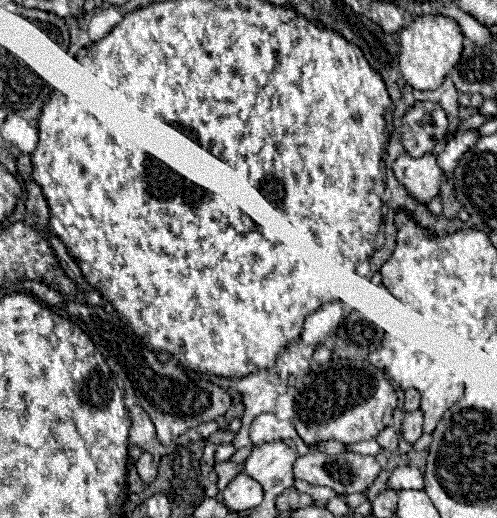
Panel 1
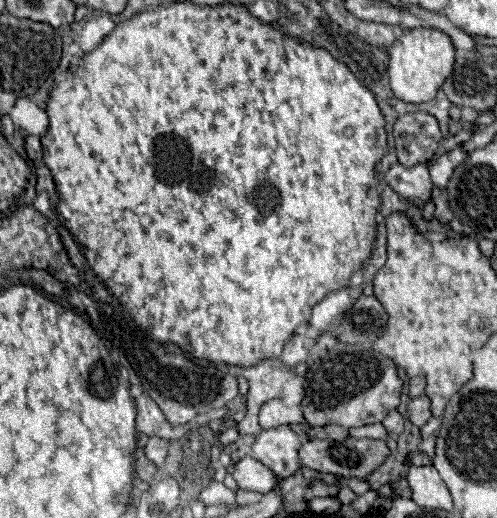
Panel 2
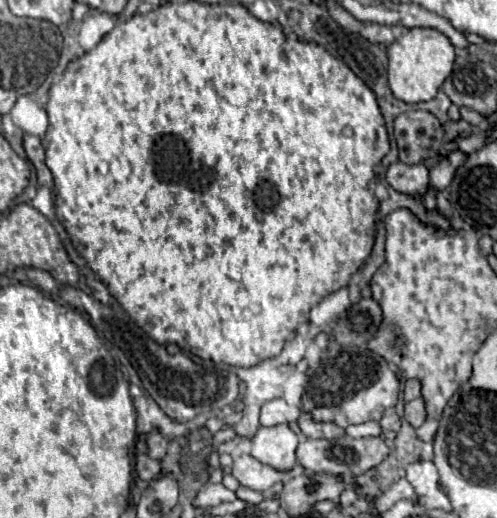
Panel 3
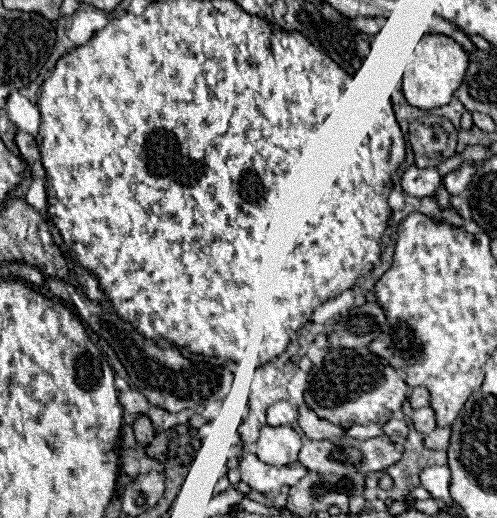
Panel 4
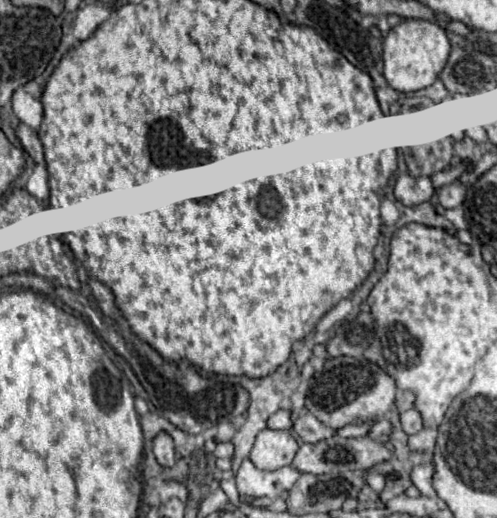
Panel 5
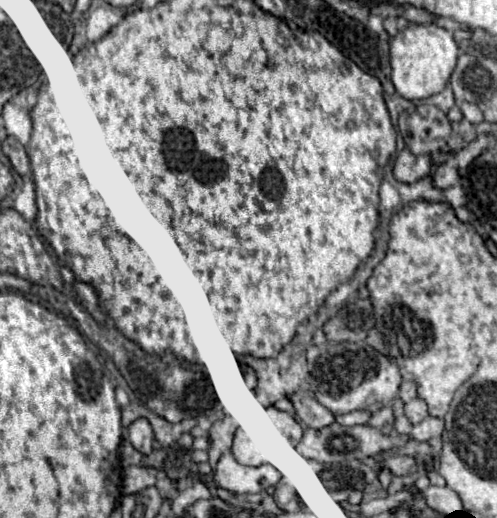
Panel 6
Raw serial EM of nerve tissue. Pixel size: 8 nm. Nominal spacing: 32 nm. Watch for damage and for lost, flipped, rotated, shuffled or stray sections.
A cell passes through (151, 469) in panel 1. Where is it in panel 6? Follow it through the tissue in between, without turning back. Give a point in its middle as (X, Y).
(140, 433)

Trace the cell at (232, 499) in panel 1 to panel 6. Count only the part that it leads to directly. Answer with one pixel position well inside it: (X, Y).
(233, 477)

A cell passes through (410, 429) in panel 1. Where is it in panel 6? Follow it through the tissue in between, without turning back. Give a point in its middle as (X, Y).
(416, 411)

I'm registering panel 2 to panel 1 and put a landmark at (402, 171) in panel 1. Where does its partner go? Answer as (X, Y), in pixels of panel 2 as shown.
(395, 182)

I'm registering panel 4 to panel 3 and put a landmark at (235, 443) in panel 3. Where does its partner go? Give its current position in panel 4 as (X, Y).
(243, 447)

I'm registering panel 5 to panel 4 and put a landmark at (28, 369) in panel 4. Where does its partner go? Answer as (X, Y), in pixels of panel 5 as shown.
(47, 387)

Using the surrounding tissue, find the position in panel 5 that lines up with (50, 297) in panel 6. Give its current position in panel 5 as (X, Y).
(66, 296)

